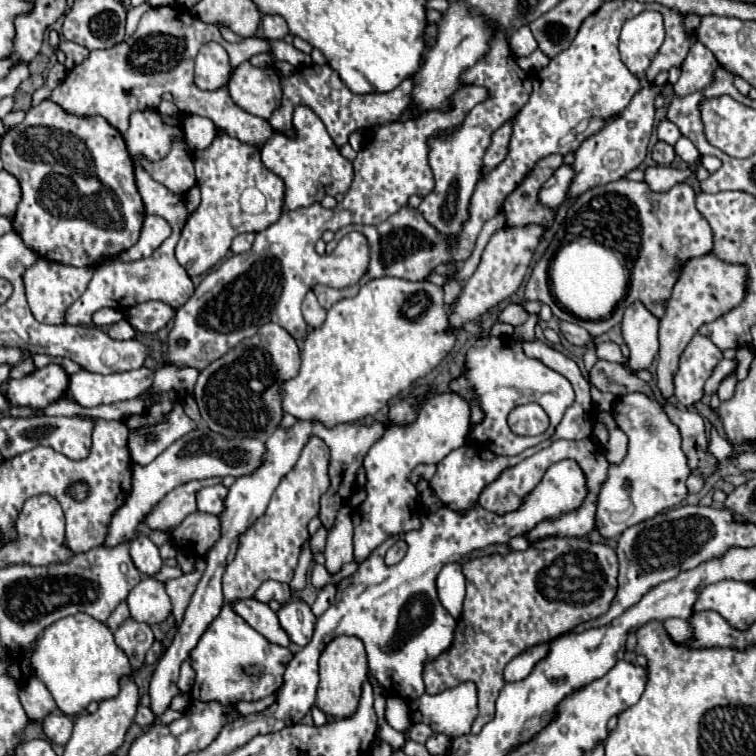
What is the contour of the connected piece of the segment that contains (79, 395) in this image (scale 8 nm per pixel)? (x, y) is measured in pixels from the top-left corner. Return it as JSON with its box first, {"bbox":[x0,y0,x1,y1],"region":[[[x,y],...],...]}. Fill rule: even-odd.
{"bbox":[69,366,153,408],"region":[[[145,366],[107,376],[81,370],[71,376],[69,390],[77,404],[81,404],[83,408],[93,408],[99,404],[113,404],[137,398],[147,388],[151,388],[151,382],[153,382],[153,370]]]}

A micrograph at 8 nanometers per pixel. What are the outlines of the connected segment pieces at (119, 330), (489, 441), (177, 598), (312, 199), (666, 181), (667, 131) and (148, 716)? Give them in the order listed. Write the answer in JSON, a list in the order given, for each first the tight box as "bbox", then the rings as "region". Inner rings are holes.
[{"bbox":[107,318,137,340],"region":[[[125,318],[119,320],[119,322],[115,322],[115,324],[111,324],[107,334],[109,334],[111,338],[115,338],[115,340],[131,340],[131,338],[137,336],[135,328],[133,328]]]},{"bbox":[449,336,575,456],"region":[[[491,336],[477,340],[467,350],[463,372],[449,382],[449,390],[459,394],[467,402],[477,402],[483,412],[483,420],[479,424],[471,422],[467,440],[503,456],[521,454],[523,450],[547,440],[553,434],[555,426],[561,422],[565,410],[575,402],[571,382],[565,376],[557,374],[555,370],[547,368],[543,362],[527,358],[521,350],[521,342],[515,338]],[[529,402],[537,402],[539,406],[543,406],[543,410],[551,420],[551,426],[539,436],[517,436],[515,432],[511,432],[507,424],[507,416],[513,408]]]},{"bbox":[163,560,205,626],"region":[[[199,560],[197,562],[197,570],[193,574],[183,574],[181,578],[175,578],[175,580],[167,580],[163,582],[165,584],[165,590],[167,590],[167,596],[171,598],[171,604],[173,604],[173,616],[175,616],[175,622],[179,626],[181,618],[183,618],[183,612],[189,604],[189,598],[193,596],[193,590],[203,574],[203,568],[205,568],[205,562]]]},{"bbox":[261,106,353,210],"region":[[[297,106],[293,130],[293,138],[285,134],[273,134],[261,148],[263,164],[285,180],[285,208],[295,210],[321,202],[325,196],[347,194],[353,182],[353,166],[339,154],[325,126],[321,126],[321,120],[311,110],[305,110],[305,106]]]},{"bbox":[645,166,685,192],"region":[[[653,166],[645,170],[645,182],[653,192],[667,192],[683,180],[685,180],[685,172],[669,166]]]},{"bbox":[657,118,681,146],"region":[[[665,118],[665,120],[657,126],[657,138],[673,146],[673,144],[681,138],[681,132],[679,132],[679,128],[677,128],[671,120],[667,120],[667,118]]]},{"bbox":[133,708,155,730],"region":[[[137,708],[137,714],[135,714],[133,722],[135,722],[137,726],[141,726],[143,730],[147,730],[147,728],[155,722],[155,716],[153,716],[153,712],[151,712],[149,708]]]}]

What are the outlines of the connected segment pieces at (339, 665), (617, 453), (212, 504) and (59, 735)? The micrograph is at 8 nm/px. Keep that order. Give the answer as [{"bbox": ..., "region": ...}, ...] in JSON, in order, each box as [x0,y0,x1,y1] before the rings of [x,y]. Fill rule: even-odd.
[{"bbox":[317,636,367,718],"region":[[[341,636],[329,642],[329,646],[323,650],[319,660],[319,690],[317,690],[317,706],[333,716],[333,718],[349,718],[357,712],[359,698],[363,692],[363,682],[367,680],[367,658],[365,658],[365,646],[359,638]]]},{"bbox":[599,412,627,462],"region":[[[599,412],[599,416],[607,424],[609,436],[611,436],[609,442],[607,442],[607,446],[605,446],[605,456],[607,456],[609,462],[621,462],[623,456],[625,456],[625,450],[627,450],[627,436],[617,428],[617,424],[615,424],[615,420],[613,420],[611,414]]]},{"bbox":[197,484,227,516],"region":[[[223,484],[201,488],[201,490],[197,492],[197,510],[199,510],[199,512],[205,512],[205,514],[219,516],[221,510],[223,510],[225,494],[227,494],[227,488],[225,488]]]},{"bbox":[43,712,73,744],"region":[[[53,712],[43,720],[43,732],[53,744],[67,744],[71,738],[73,722],[61,712]]]}]

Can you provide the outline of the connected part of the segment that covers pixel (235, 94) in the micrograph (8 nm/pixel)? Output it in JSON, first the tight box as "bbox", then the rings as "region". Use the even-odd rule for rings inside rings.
{"bbox":[229,62,281,120],"region":[[[243,62],[231,76],[229,94],[239,108],[267,120],[269,114],[281,104],[279,78],[279,72],[271,66],[255,68],[249,62]]]}

